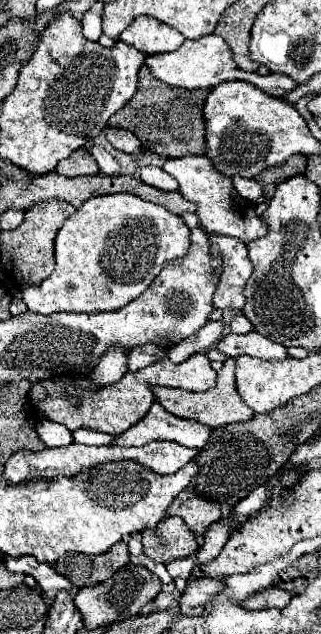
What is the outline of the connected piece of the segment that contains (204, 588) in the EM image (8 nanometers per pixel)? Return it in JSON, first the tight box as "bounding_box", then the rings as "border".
{"bounding_box":[179,577,223,615],"border":[[[199,577],[195,581],[189,581],[181,599],[179,599],[179,613],[181,615],[201,615],[203,603],[209,599],[215,599],[215,595],[223,589],[221,579],[211,579],[211,577]]]}

